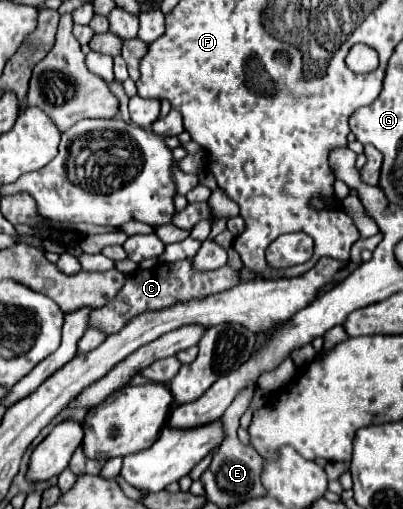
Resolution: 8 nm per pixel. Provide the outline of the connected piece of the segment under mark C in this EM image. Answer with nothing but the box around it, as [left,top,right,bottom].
[89,258,241,336]

